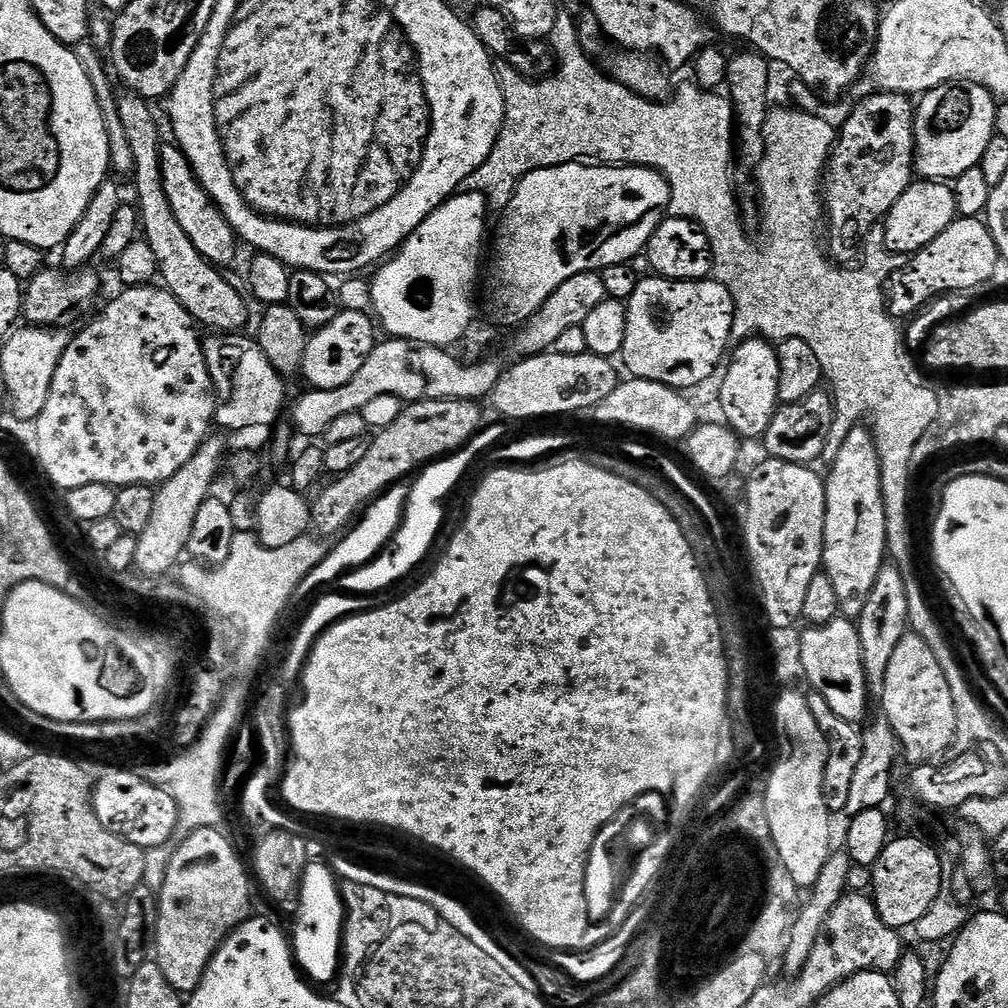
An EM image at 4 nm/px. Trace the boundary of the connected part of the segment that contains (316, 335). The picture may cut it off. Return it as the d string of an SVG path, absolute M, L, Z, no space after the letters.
M341 310L326 326L315 329L309 335L302 376L309 380L313 389L334 390L338 386L346 386L358 370L362 370L362 362L370 358L370 354L378 343L377 325L368 312L349 312Z

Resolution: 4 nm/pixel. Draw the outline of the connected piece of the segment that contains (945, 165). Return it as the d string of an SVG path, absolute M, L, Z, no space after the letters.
M953 82L923 93L914 108L912 142L917 177L953 182L966 170L979 165L996 131L997 101L991 91L977 84Z

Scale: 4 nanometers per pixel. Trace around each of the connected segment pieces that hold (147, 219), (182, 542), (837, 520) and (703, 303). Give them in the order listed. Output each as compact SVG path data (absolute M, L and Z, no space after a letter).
M135 94L121 95L119 101L122 126L126 130L130 150L134 150L135 203L140 209L142 236L158 257L159 279L163 287L172 292L178 302L182 302L182 306L192 315L197 325L205 324L206 327L212 328L208 330L216 334L239 333L248 322L248 300L245 293L231 284L227 275L217 265L198 254L198 246L190 242L190 234L182 230L182 222L178 222L178 218L174 218L174 210L170 210L170 198L166 198L166 186L162 186L162 137L160 128L156 125L156 116L152 113L153 105L144 97Z
M216 434L209 435L203 446L194 454L194 458L190 458L190 462L186 462L186 466L182 466L182 470L178 470L174 478L156 488L154 515L150 517L146 530L142 530L142 534L136 537L138 554L135 571L142 572L146 576L163 578L168 571L172 572L181 563L182 557L188 551L194 518L197 517L202 502L210 499L211 492L208 491L211 490L212 483L220 472L220 463L223 460L223 442L216 437Z
M852 426L847 429L844 441L832 460L832 469L826 472L824 489L826 490L826 522L824 523L824 562L823 575L834 582L834 591L838 593L838 606L841 613L859 614L864 600L870 594L881 568L886 563L888 539L886 538L886 512L880 490L880 459L877 456L876 440L871 431L864 426Z
M655 274L641 279L634 294L626 301L626 342L622 361L628 367L627 375L638 380L649 380L671 388L687 390L703 381L725 359L732 340L732 318L736 307L730 290L715 278L707 280L667 280Z

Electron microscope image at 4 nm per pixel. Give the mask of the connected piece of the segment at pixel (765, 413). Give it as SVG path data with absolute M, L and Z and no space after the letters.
M764 338L741 340L731 349L730 359L727 361L727 364L729 369L727 371L726 382L722 385L721 398L728 427L734 429L736 435L743 438L745 441L759 441L766 434L766 430L770 426L770 422L774 418L774 414L780 404L779 360L777 349Z

